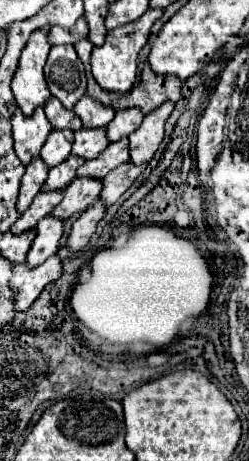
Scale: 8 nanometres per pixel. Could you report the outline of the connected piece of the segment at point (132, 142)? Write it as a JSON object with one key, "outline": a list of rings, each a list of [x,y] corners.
{"outline":[[[163,102],[157,110],[149,112],[141,126],[129,134],[129,148],[131,148],[131,162],[145,164],[157,152],[163,140],[163,126],[173,110],[173,102]]]}

